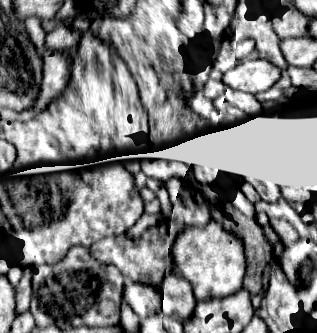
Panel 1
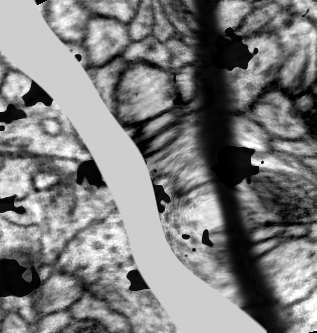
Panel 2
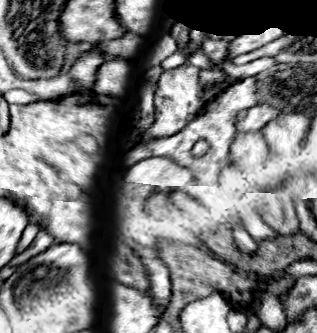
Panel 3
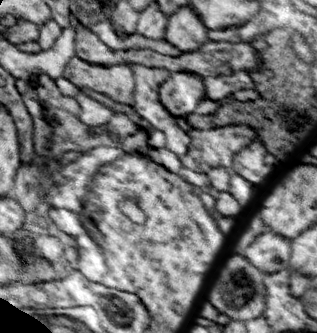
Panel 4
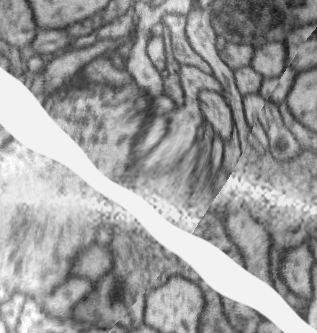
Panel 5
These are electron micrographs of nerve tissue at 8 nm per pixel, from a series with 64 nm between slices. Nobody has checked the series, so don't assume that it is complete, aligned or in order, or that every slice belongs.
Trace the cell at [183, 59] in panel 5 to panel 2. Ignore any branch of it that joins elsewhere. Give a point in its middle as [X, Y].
[12, 181]

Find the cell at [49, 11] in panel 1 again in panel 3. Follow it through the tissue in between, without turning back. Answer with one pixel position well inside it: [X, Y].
[88, 17]

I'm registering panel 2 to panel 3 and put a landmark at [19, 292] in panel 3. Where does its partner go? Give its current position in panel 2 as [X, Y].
[308, 203]

